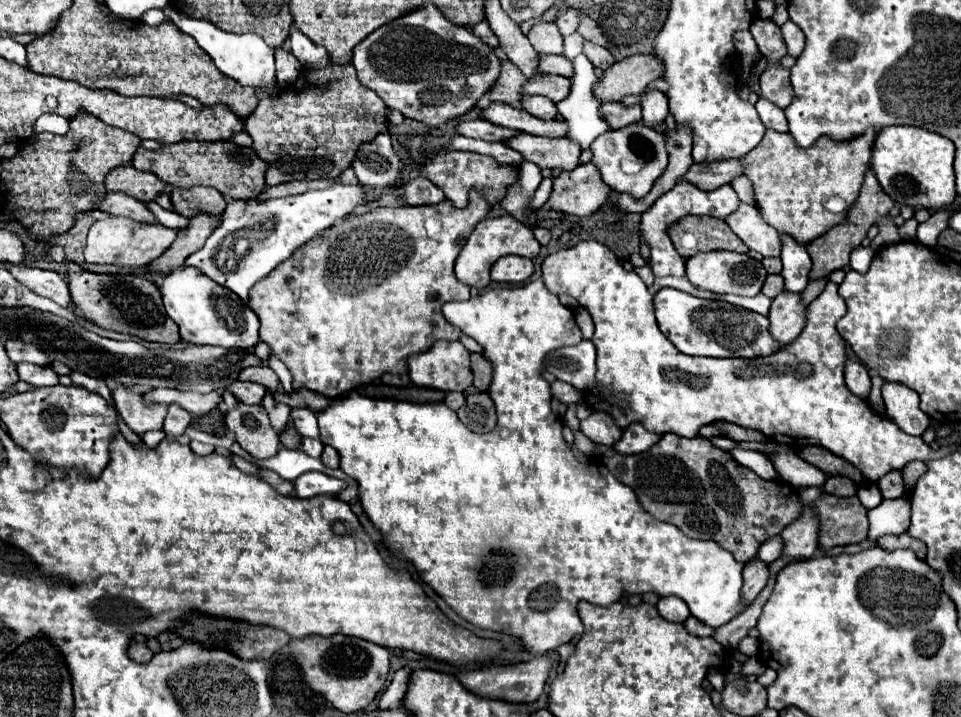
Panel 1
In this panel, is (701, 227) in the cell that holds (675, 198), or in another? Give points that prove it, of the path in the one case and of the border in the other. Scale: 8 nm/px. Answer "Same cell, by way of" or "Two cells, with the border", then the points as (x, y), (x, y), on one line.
Two cells, with the border (686, 259), (677, 252), (669, 236), (671, 226), (679, 222), (681, 218), (690, 215), (724, 219)

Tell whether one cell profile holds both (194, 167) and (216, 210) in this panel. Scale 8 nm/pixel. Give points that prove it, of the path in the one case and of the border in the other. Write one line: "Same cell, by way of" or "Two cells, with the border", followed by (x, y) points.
Two cells, with the border (173, 188), (179, 187), (189, 189), (195, 186), (208, 186), (211, 188), (216, 188), (223, 196)

